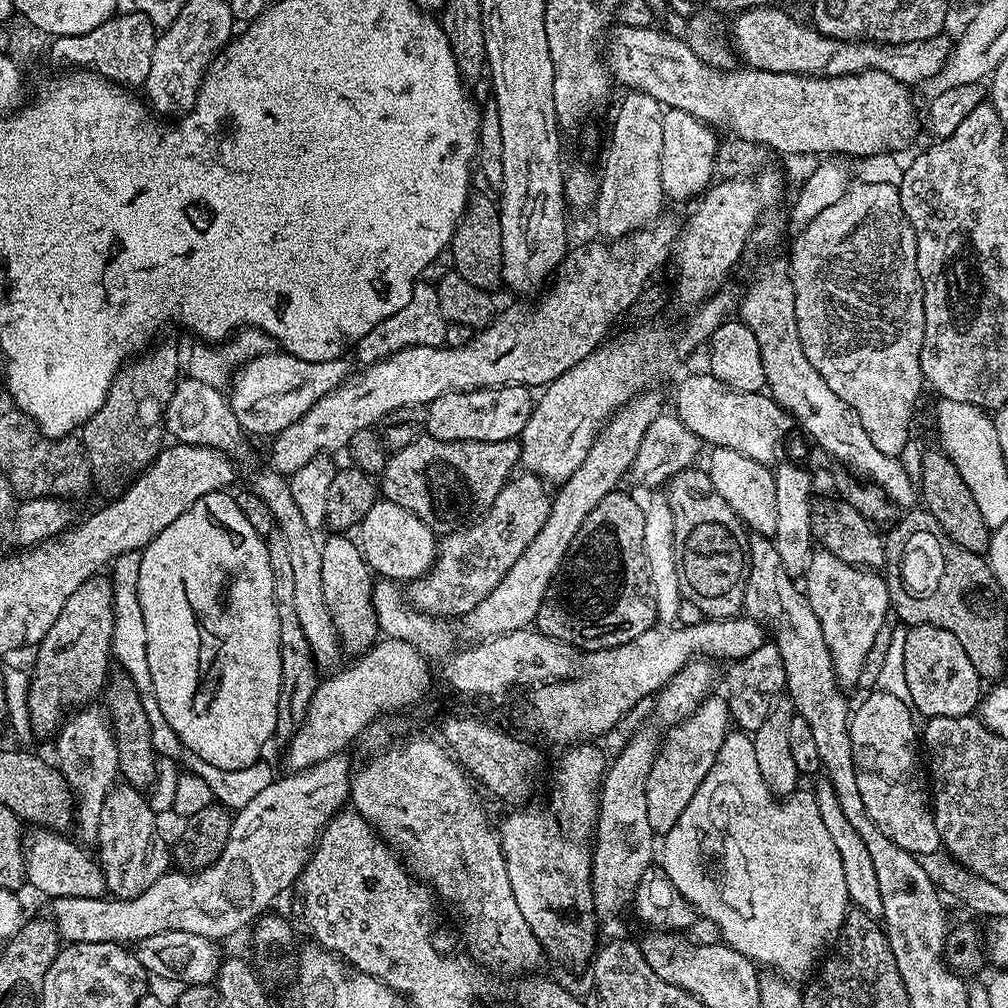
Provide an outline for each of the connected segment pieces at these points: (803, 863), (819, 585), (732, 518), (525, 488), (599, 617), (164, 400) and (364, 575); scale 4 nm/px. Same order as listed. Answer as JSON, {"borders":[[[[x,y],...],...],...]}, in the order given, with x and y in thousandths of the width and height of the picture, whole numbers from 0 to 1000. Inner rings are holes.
{"borders":[[[[737,724],[723,725],[722,731],[716,736],[716,744],[712,744],[712,752],[708,752],[708,760],[704,760],[704,768],[696,772],[696,780],[692,780],[692,785],[688,788],[688,792],[685,792],[681,804],[677,804],[673,815],[669,815],[669,819],[665,819],[665,823],[658,826],[657,845],[658,841],[658,863],[676,885],[677,891],[687,897],[695,910],[708,915],[713,932],[717,936],[732,942],[732,946],[738,946],[740,950],[746,952],[747,956],[751,958],[759,956],[762,960],[771,960],[775,964],[771,965],[779,973],[794,974],[790,972],[796,971],[802,963],[805,965],[814,955],[818,945],[828,938],[829,931],[833,927],[833,920],[837,918],[837,913],[843,904],[843,894],[839,883],[839,870],[835,867],[835,851],[831,851],[831,843],[819,823],[818,816],[815,815],[815,804],[810,795],[809,785],[791,784],[777,793],[769,790],[760,780],[760,776],[756,776],[756,768],[752,765],[752,756],[748,749],[748,736],[743,727]]],[[[820,546],[807,547],[796,574],[797,586],[808,609],[812,609],[812,617],[815,617],[829,676],[838,685],[848,684],[855,673],[855,661],[859,661],[863,641],[867,641],[871,625],[883,611],[880,574],[872,566],[840,560],[828,548]]],[[[688,462],[668,472],[661,491],[671,511],[671,564],[675,590],[688,597],[699,613],[708,615],[733,612],[738,603],[742,576],[740,528],[726,503],[715,497],[708,478],[697,463]]],[[[509,471],[494,490],[492,501],[477,515],[449,523],[436,533],[428,563],[413,575],[404,576],[405,598],[425,611],[460,612],[498,577],[503,566],[518,554],[522,542],[530,538],[546,510],[548,493],[545,481],[534,472]]],[[[618,486],[601,490],[601,494],[597,494],[597,498],[593,498],[585,510],[581,510],[581,518],[577,518],[573,530],[569,530],[569,538],[563,543],[560,557],[556,559],[552,571],[538,593],[530,616],[531,622],[543,631],[549,631],[551,635],[558,635],[575,645],[617,641],[645,625],[652,618],[652,613],[646,590],[635,591],[635,579],[637,583],[641,564],[627,563],[633,555],[633,533],[638,525],[639,504],[631,501],[629,493],[622,492]]],[[[152,340],[146,347],[130,354],[115,368],[115,374],[111,376],[111,382],[101,403],[81,423],[81,439],[87,459],[91,461],[91,471],[103,480],[115,480],[123,475],[126,477],[142,468],[155,455],[164,439],[163,408],[180,372],[178,369],[181,369],[181,357],[179,361],[177,342],[159,340]]],[[[328,529],[326,533],[320,535],[317,543],[319,550],[319,590],[323,592],[323,605],[331,617],[331,625],[337,634],[338,644],[342,648],[353,647],[360,649],[375,635],[378,630],[375,609],[371,605],[369,596],[369,581],[371,578],[371,568],[361,556],[361,550],[356,544],[356,539],[342,529]]]]}

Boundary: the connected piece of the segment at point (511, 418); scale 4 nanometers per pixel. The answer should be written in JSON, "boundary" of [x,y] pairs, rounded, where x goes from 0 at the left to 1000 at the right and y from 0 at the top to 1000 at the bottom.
{"boundary":[[[502,381],[498,385],[475,385],[469,389],[443,389],[423,402],[423,429],[436,437],[511,437],[522,419],[526,418],[529,402],[529,390],[518,381]]]}

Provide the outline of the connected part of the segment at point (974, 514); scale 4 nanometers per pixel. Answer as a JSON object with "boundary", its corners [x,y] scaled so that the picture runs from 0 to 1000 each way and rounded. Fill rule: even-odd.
{"boundary":[[[928,447],[919,449],[913,456],[911,492],[916,503],[947,540],[963,548],[979,549],[982,525],[978,514],[974,514],[974,506],[970,506],[970,498],[966,498],[966,490],[962,490],[962,482],[954,478],[954,470],[950,470],[944,455],[936,447]]]}

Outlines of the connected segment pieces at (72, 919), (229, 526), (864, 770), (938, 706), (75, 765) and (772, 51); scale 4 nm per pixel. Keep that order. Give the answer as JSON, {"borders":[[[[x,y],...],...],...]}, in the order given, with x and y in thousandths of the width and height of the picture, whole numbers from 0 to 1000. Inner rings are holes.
{"borders":[[[[341,748],[331,749],[317,755],[308,762],[291,765],[288,770],[271,773],[260,788],[255,788],[246,799],[240,800],[231,809],[228,831],[220,843],[220,847],[206,861],[189,867],[182,863],[168,863],[149,879],[128,893],[114,891],[73,891],[58,889],[51,894],[51,912],[56,914],[61,934],[68,937],[81,935],[109,935],[134,938],[141,931],[149,931],[149,927],[165,927],[173,923],[181,923],[185,927],[200,927],[200,931],[208,931],[222,935],[225,929],[238,925],[242,920],[259,912],[262,905],[282,884],[294,876],[300,867],[306,850],[309,849],[317,825],[328,815],[329,811],[346,797],[350,767],[345,766],[345,754]]],[[[220,487],[209,488],[200,494],[196,494],[183,510],[177,514],[173,514],[173,518],[169,518],[169,522],[165,522],[165,524],[161,526],[161,530],[157,530],[141,545],[140,562],[137,565],[137,597],[141,597],[141,614],[145,617],[145,654],[149,657],[151,689],[154,690],[157,696],[157,704],[161,704],[161,712],[165,712],[165,716],[169,716],[173,728],[177,728],[177,732],[183,737],[183,741],[186,742],[187,745],[196,748],[196,752],[208,756],[208,760],[216,760],[220,764],[240,764],[244,760],[248,760],[252,755],[259,753],[259,751],[263,749],[262,741],[265,740],[266,733],[271,733],[271,731],[274,730],[274,717],[276,716],[276,708],[278,707],[278,688],[282,681],[280,677],[280,661],[278,660],[278,656],[280,655],[280,649],[278,648],[278,614],[276,613],[276,601],[272,593],[272,573],[268,565],[266,541],[263,533],[257,532],[252,526],[252,522],[248,522],[248,518],[244,518],[244,510],[240,510],[240,506],[236,506],[233,491],[227,490],[225,487]]],[[[865,685],[858,690],[861,691],[850,702],[848,699],[843,710],[842,722],[847,764],[851,768],[851,788],[855,788],[859,808],[863,808],[867,819],[871,819],[871,823],[875,823],[875,827],[879,827],[883,835],[891,835],[895,843],[905,846],[906,849],[912,851],[932,845],[935,838],[929,822],[927,794],[923,789],[923,774],[915,761],[915,750],[911,745],[911,718],[909,722],[908,716],[905,715],[906,703],[902,695],[887,692],[887,688],[882,687]]],[[[922,619],[904,620],[899,626],[897,668],[904,701],[917,712],[950,712],[969,705],[974,693],[974,672],[966,665],[958,645],[954,645],[954,637],[942,625]]],[[[91,700],[80,701],[83,702],[80,706],[72,705],[61,717],[54,730],[54,735],[56,734],[54,754],[61,768],[65,772],[73,791],[73,825],[76,825],[74,828],[80,834],[95,835],[97,819],[101,815],[101,796],[105,796],[105,788],[108,784],[115,781],[119,764],[117,740],[108,707],[99,700],[87,701]]],[[[772,6],[741,8],[727,20],[730,21],[726,24],[726,44],[738,59],[735,61],[757,71],[783,71],[793,75],[849,75],[852,71],[874,71],[896,83],[910,85],[933,72],[946,47],[945,37],[940,34],[898,44],[829,40],[789,20]]]]}

